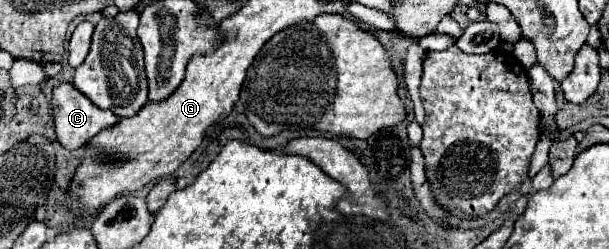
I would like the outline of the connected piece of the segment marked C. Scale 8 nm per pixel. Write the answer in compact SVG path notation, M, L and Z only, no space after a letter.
M59 82L53 88L53 122L55 122L55 134L57 140L67 148L67 150L77 150L83 144L87 144L97 132L101 132L103 128L109 128L113 124L119 122L117 116L113 116L109 110L101 110L99 106L95 106L89 98L85 98L85 94L77 92L77 88L69 82Z

